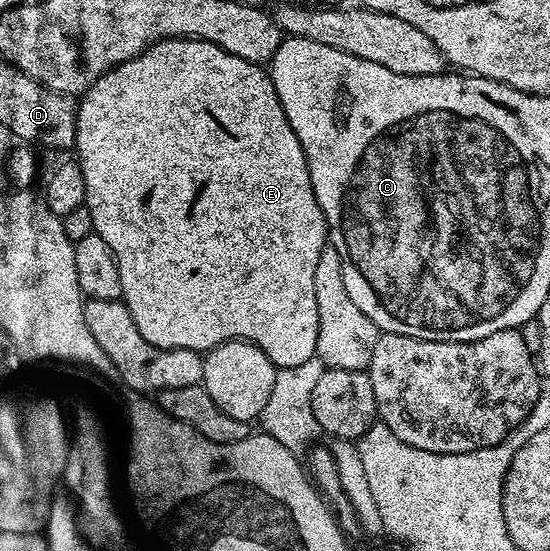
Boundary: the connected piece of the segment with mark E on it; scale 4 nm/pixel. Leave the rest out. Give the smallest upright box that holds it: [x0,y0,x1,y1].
[76,38,328,368]

